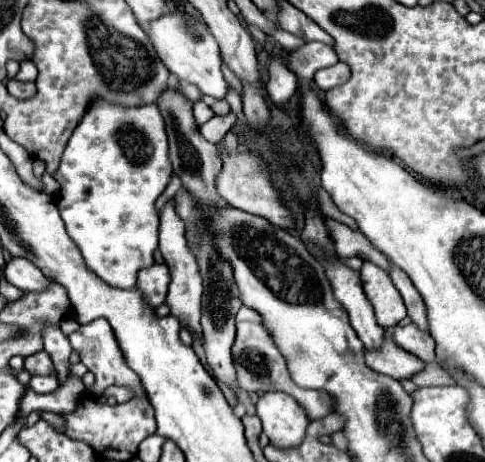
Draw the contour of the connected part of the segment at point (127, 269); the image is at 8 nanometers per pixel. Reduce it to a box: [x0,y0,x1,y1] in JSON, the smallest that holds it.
[54,100,172,288]

